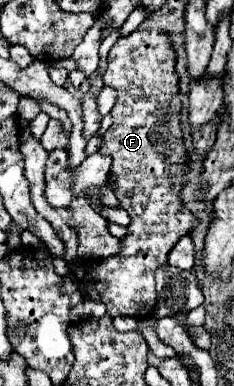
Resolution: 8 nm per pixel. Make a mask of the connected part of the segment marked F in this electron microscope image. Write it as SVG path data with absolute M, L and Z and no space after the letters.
M133 31L125 37L121 37L109 51L109 65L103 75L105 85L115 87L119 91L117 103L111 111L113 125L105 133L105 143L99 149L103 155L113 157L111 173L117 179L115 195L121 195L121 207L131 215L129 235L121 239L121 255L101 259L101 261L83 261L75 267L75 277L79 281L91 283L101 293L101 301L107 305L107 315L131 315L131 317L147 317L153 315L155 303L157 303L157 291L155 291L155 269L167 263L169 251L175 247L175 243L191 233L199 219L183 207L183 201L179 197L181 185L185 185L183 171L187 167L187 149L183 145L183 133L181 133L181 99L179 99L179 75L175 71L175 47L165 35L165 31Z

